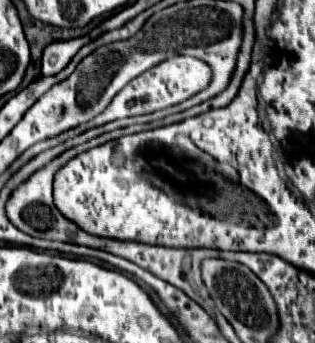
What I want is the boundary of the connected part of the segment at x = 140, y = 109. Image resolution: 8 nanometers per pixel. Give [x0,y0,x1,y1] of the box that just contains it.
[97,56,211,126]

